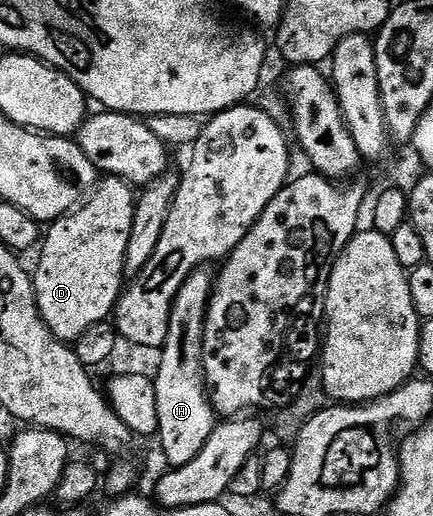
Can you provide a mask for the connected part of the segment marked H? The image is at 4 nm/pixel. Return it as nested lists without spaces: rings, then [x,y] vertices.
[[[198,268],[189,275],[173,301],[169,327],[162,352],[162,363],[155,386],[155,403],[158,404],[158,430],[156,437],[161,438],[161,450],[169,461],[170,467],[191,464],[207,444],[211,432],[219,425],[218,415],[213,413],[209,396],[205,389],[205,375],[201,360],[201,339],[204,337],[205,310],[213,295],[215,281],[208,269]]]

